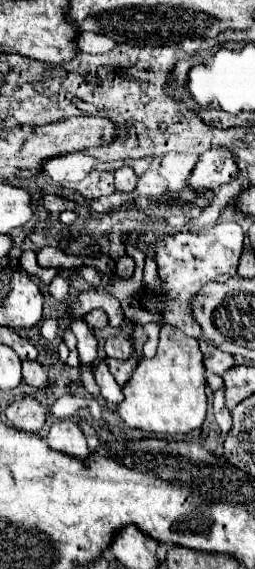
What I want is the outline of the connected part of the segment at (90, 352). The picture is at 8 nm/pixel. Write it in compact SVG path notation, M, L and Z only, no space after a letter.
M75 320L69 330L75 334L77 338L77 352L79 352L79 362L81 366L87 366L95 360L97 356L97 340L95 336L91 334L89 326L83 322L83 320Z

